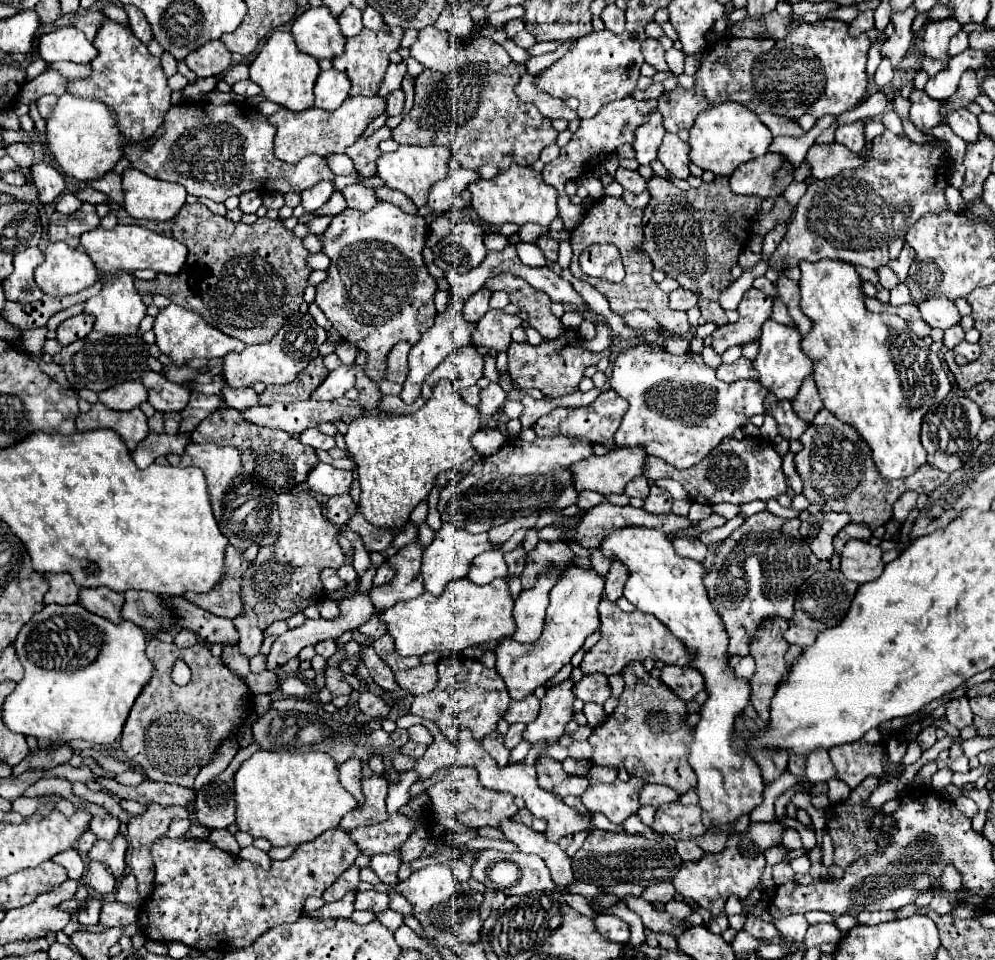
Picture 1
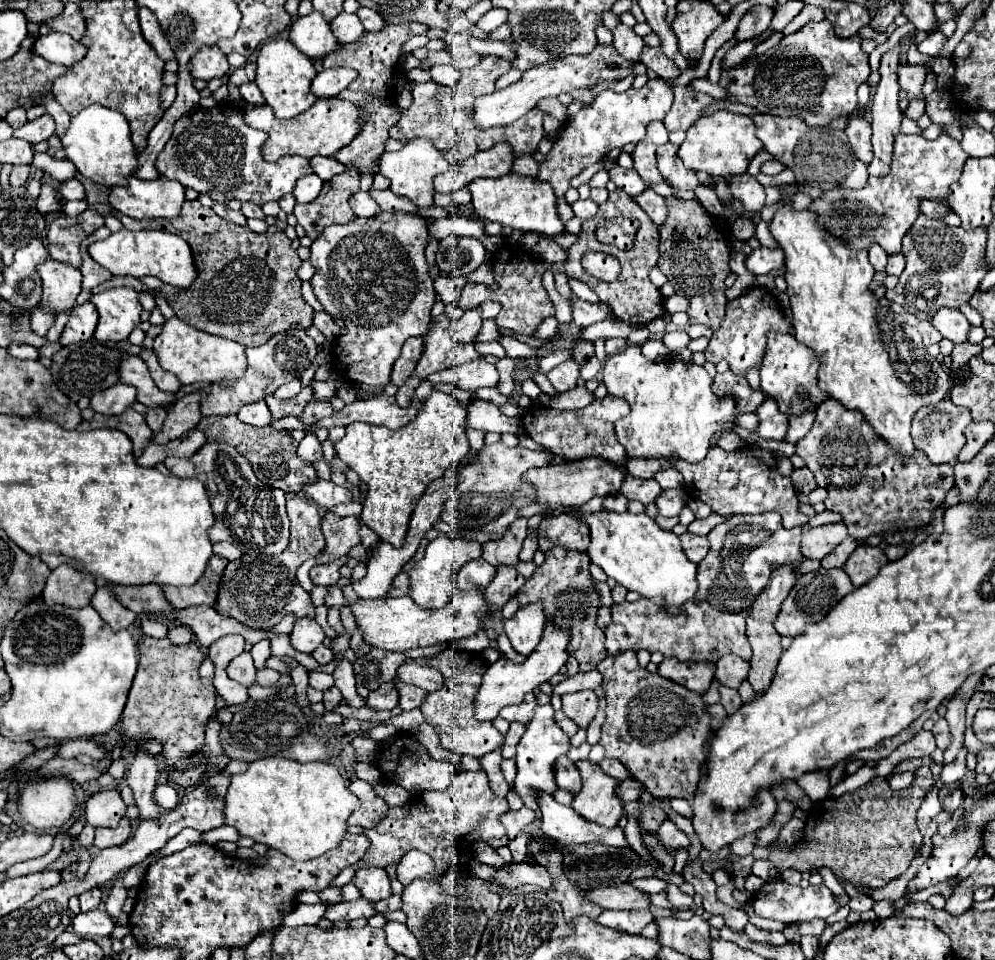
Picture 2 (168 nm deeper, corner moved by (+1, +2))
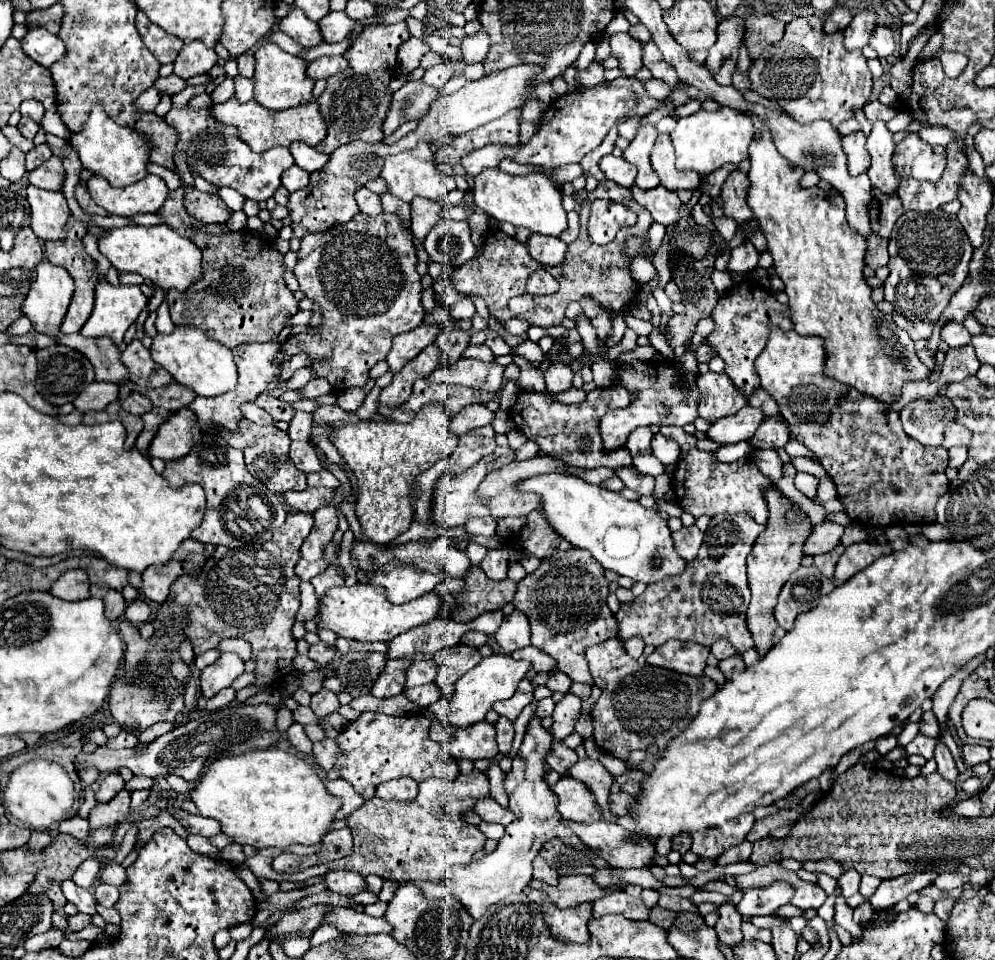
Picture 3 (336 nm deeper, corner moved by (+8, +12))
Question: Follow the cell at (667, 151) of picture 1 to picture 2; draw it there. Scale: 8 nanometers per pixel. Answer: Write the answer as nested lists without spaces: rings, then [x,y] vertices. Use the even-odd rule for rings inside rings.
[[[672,143],[658,147],[658,169],[662,177],[668,179],[680,191],[694,189],[698,185],[696,173],[684,167],[684,163],[678,159],[678,147]]]

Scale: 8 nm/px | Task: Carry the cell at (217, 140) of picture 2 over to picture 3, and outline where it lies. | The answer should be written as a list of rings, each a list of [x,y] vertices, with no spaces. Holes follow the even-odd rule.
[[[171,107],[165,121],[179,131],[179,145],[177,149],[187,153],[187,163],[191,169],[195,169],[203,179],[213,183],[215,187],[233,187],[243,197],[253,201],[267,201],[273,197],[277,187],[281,185],[281,175],[285,169],[293,165],[293,157],[287,147],[273,147],[261,155],[249,149],[247,143],[243,143],[237,137],[237,129],[231,125],[219,125],[209,109],[193,111],[189,107],[177,109]],[[199,161],[199,165],[193,165]]]

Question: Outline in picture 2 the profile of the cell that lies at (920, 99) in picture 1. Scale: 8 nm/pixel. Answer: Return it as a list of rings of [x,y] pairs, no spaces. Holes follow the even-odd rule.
[[[900,63],[898,83],[900,83],[902,91],[906,91],[908,99],[924,99],[924,93],[922,93],[924,77],[926,77],[926,69],[922,65]]]

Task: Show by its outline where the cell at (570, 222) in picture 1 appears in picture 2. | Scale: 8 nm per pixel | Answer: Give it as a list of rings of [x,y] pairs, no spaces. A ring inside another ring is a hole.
[[[652,79],[642,89],[630,89],[624,93],[602,91],[602,95],[598,95],[590,107],[582,107],[580,113],[568,121],[538,173],[538,179],[552,183],[558,197],[558,215],[564,223],[574,217],[572,207],[564,201],[570,179],[588,165],[602,161],[612,149],[624,147],[626,143],[638,143],[644,137],[650,121],[664,119],[666,111],[672,107],[672,99],[672,87],[668,87],[662,79]]]

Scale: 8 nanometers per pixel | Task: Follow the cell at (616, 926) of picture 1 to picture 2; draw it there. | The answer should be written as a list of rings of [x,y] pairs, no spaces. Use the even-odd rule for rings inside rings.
[[[642,909],[642,911],[602,911],[602,915],[596,921],[604,927],[610,927],[622,933],[638,935],[652,919],[654,917],[650,909]]]

